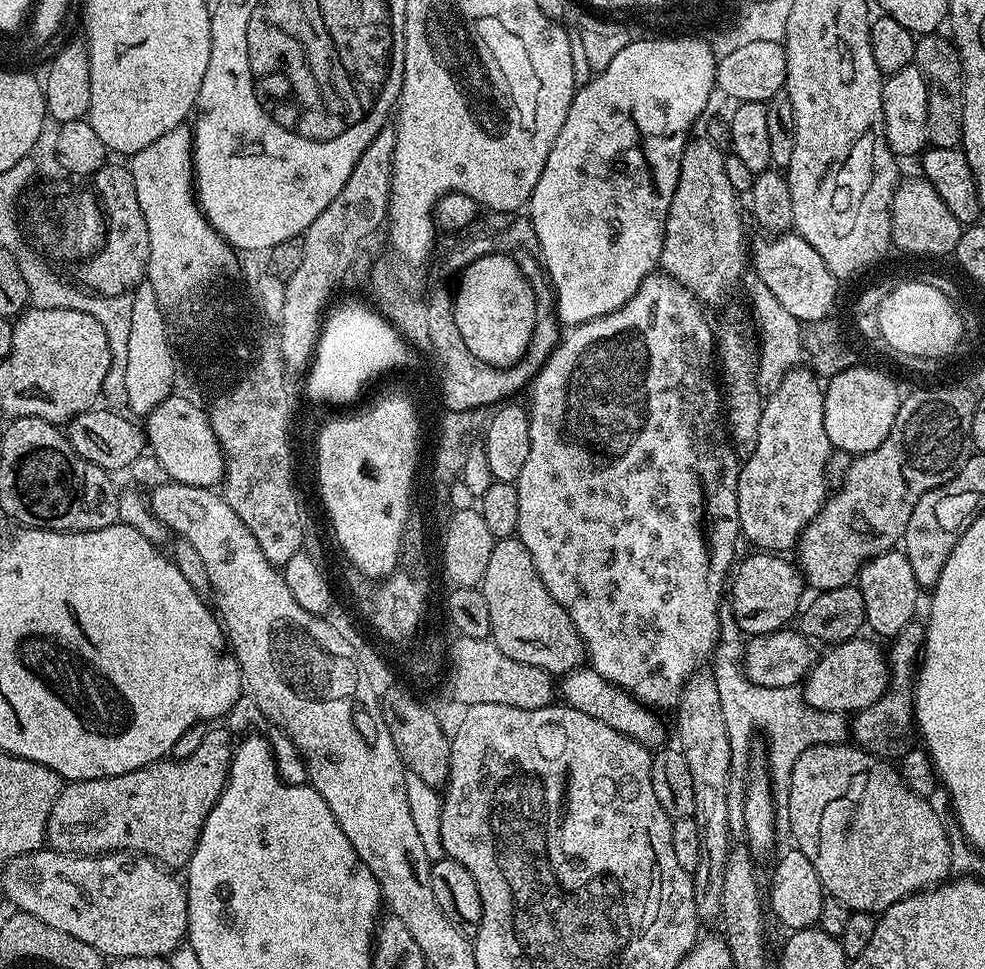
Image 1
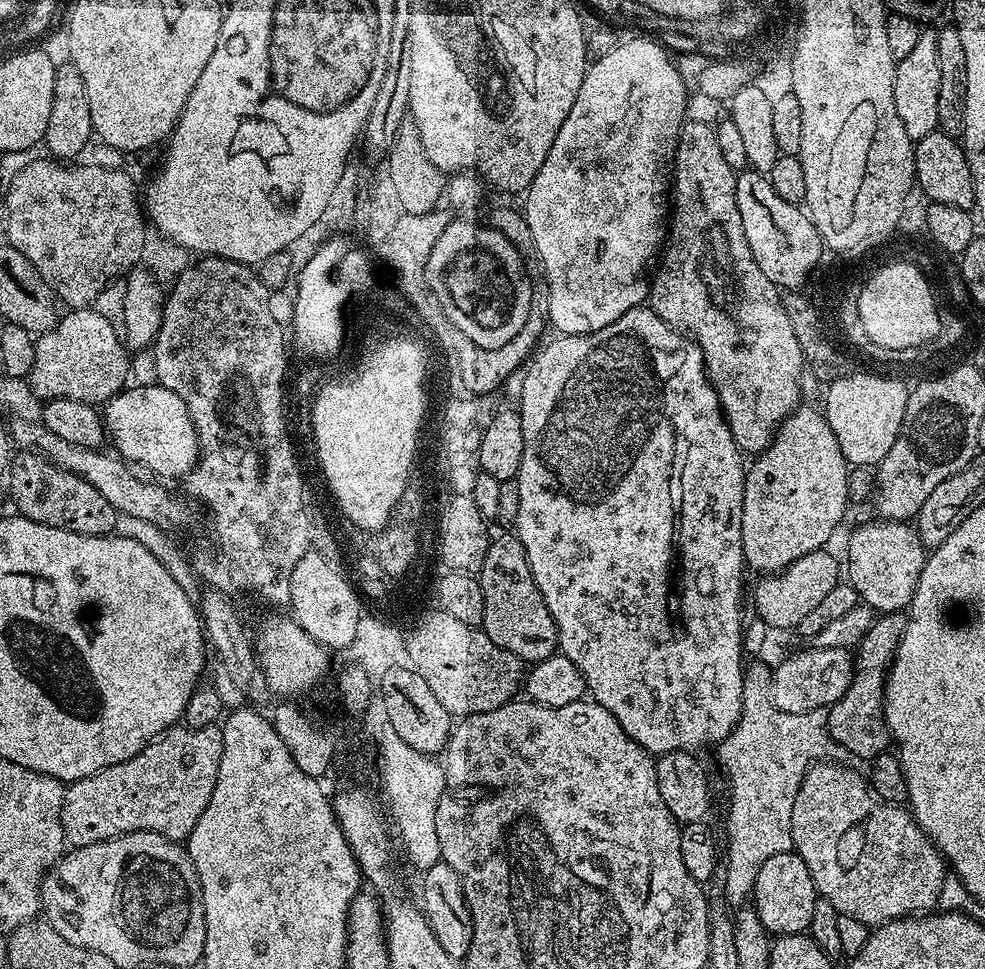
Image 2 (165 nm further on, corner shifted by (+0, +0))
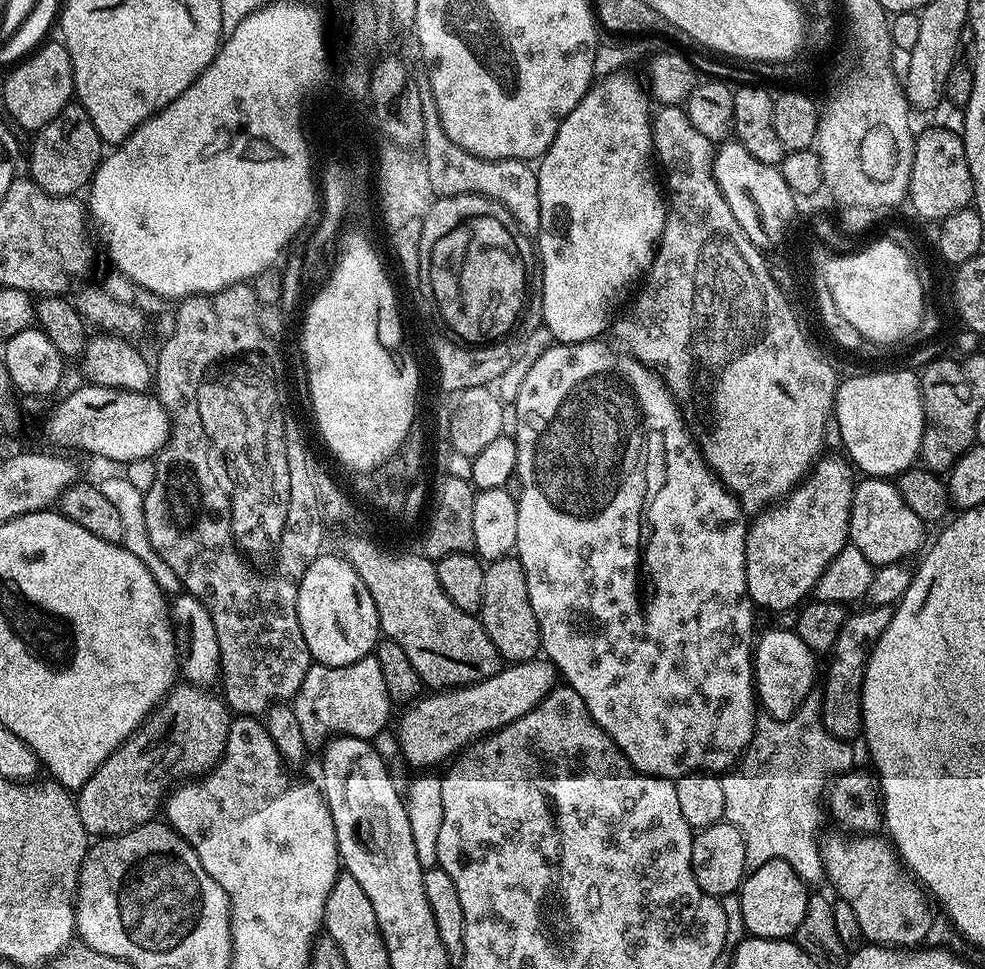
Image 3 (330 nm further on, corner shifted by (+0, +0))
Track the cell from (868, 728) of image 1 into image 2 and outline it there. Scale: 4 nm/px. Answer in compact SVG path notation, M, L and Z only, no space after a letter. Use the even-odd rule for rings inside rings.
M885 612L873 622L866 638L862 638L855 649L851 686L826 712L828 732L833 740L853 757L861 756L865 762L875 760L890 748L888 719L884 716L884 694L888 687L888 673L906 634L907 625L908 616L904 612Z

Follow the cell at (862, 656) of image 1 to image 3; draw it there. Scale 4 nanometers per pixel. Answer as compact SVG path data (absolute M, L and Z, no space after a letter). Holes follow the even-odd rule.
M776 628L773 630L773 632L768 632L765 634L764 637L757 639L754 644L754 691L758 697L758 704L761 709L767 715L773 716L776 720L788 720L791 718L791 716L797 715L798 709L800 704L803 700L806 699L807 696L809 696L812 691L817 687L818 684L818 672L816 676L816 660L818 660L817 653L812 652L810 650L810 646L806 646L806 642L802 642L802 638L798 638L798 634L795 632L795 630L789 630L788 632L784 628Z

